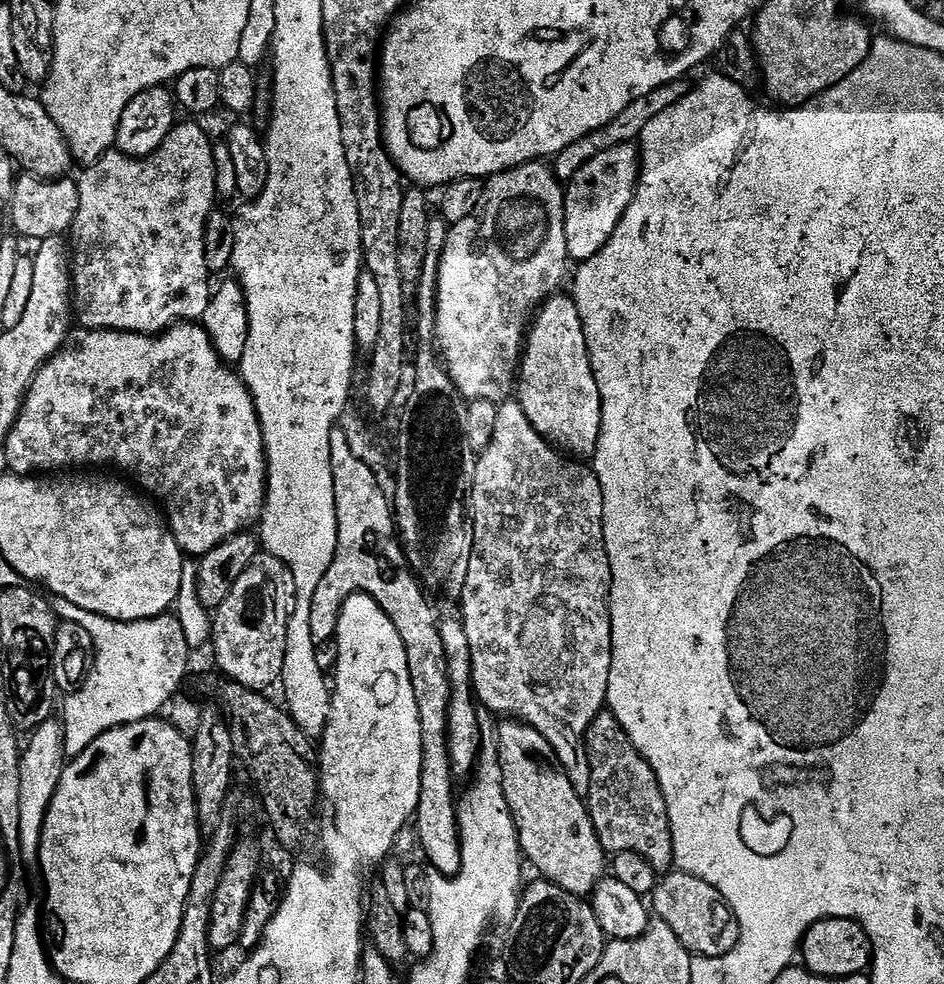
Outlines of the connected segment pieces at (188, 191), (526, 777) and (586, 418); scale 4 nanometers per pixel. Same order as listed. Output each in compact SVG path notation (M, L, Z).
M177 123L176 127L158 146L151 156L133 158L125 156L119 150L109 150L95 164L85 167L78 176L80 205L70 229L74 241L74 263L72 264L72 283L74 285L74 316L85 329L107 328L114 332L138 332L141 334L159 334L172 327L174 322L196 322L204 315L214 293L213 285L208 285L208 244L204 235L208 232L208 219L212 216L212 207L218 203L216 191L216 164L213 152L214 140L204 133L203 123Z
M515 718L503 723L498 728L500 765L506 802L520 835L521 853L543 879L575 896L587 897L595 892L606 872L606 853L594 830L587 803L560 767L556 752L541 732Z
M564 295L549 296L529 327L518 373L518 402L540 436L573 457L588 458L598 446L602 402L580 311L575 299Z

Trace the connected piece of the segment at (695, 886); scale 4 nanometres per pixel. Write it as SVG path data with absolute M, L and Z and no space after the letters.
M676 870L665 875L652 891L650 908L659 920L675 930L689 952L697 957L724 956L734 950L734 946L740 941L735 911L729 908L718 890L710 886L710 882L702 882L702 878L691 876L688 872Z

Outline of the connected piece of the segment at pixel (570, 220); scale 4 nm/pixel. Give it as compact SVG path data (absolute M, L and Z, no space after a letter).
M632 144L603 151L576 172L565 191L567 250L573 261L589 260L608 244L633 201L638 184L639 151Z

